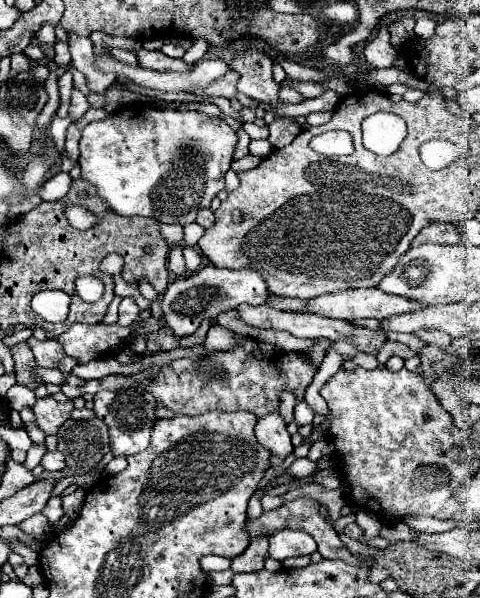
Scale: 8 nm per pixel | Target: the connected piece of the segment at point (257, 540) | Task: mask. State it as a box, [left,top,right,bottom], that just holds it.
[230,537,268,573]

